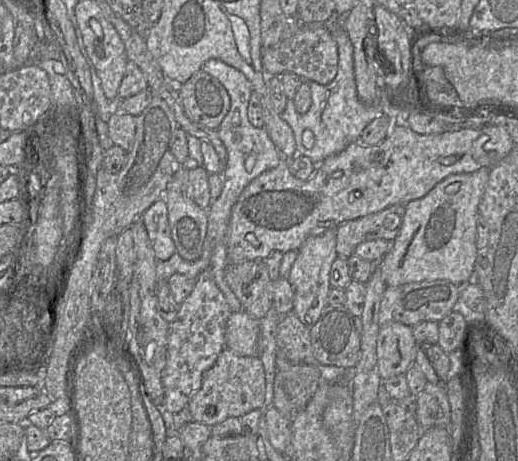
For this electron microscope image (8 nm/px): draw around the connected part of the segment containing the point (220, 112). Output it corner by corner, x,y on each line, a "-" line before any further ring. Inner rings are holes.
199,70
178,86
186,115
194,122
217,130
230,107
230,97
218,79

